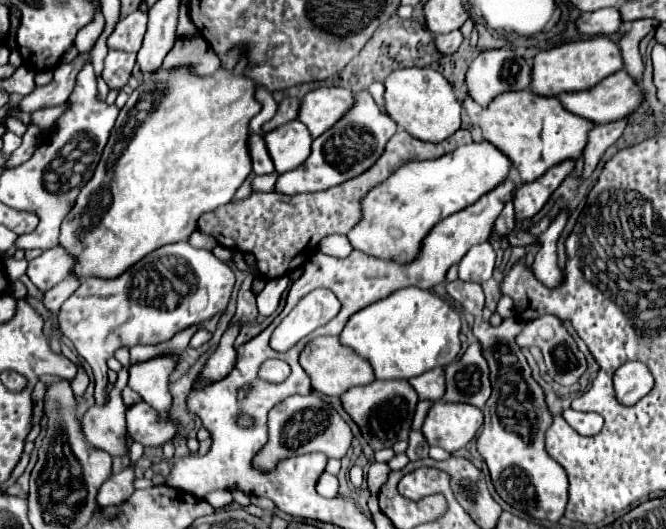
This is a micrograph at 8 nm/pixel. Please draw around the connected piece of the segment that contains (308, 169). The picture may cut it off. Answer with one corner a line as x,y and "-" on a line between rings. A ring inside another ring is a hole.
361,90
355,94
355,106
351,106
351,110
347,110
347,114
335,126
331,126
331,130
313,140
309,158
301,166
297,166
297,170
279,176
275,190
283,194
301,194
337,186
361,174
363,170
369,170
381,156
387,140
395,132
397,132
395,122
383,110
379,110
379,106
375,104
373,96
367,90

